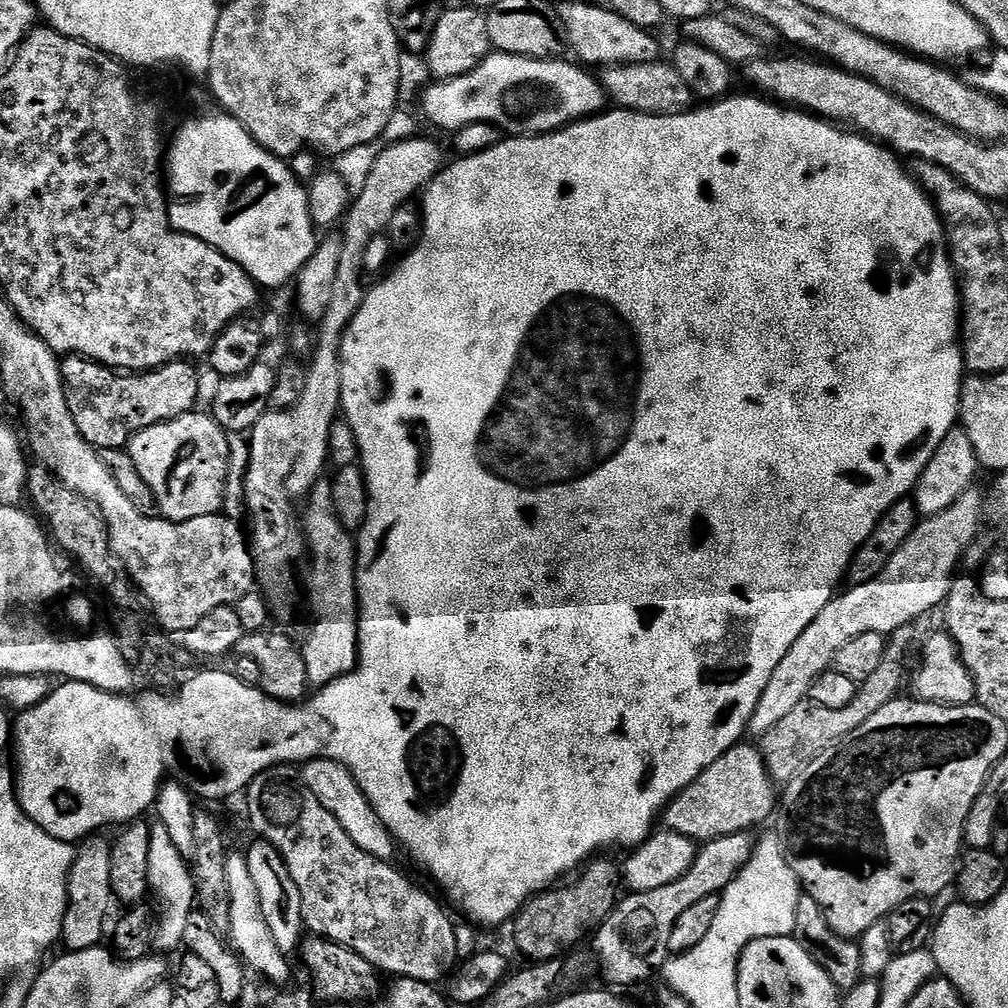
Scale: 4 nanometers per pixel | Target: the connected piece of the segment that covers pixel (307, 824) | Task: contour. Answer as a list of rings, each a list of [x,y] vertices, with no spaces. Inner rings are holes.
[[[296,766],[267,768],[258,778],[254,778],[246,789],[248,796],[248,820],[257,837],[269,840],[282,854],[290,870],[290,878],[302,894],[302,914],[304,927],[309,933],[324,936],[338,942],[354,954],[362,954],[381,973],[389,972],[392,978],[417,980],[439,985],[440,979],[451,977],[457,967],[458,938],[456,924],[448,917],[448,912],[428,892],[423,892],[416,884],[411,884],[395,867],[395,863],[379,860],[359,846],[354,846],[350,834],[342,830],[338,818],[314,798],[310,786],[306,786],[301,769]]]

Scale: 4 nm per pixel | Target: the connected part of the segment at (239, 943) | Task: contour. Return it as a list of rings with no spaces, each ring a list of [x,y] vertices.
[[[234,852],[229,855],[226,876],[229,883],[231,916],[231,930],[228,934],[233,949],[247,967],[253,966],[258,973],[272,982],[287,985],[292,974],[292,968],[288,962],[289,957],[287,953],[278,949],[274,941],[270,926],[267,925],[266,917],[263,915],[262,904],[258,899],[258,890],[255,889],[247,857],[243,853]]]

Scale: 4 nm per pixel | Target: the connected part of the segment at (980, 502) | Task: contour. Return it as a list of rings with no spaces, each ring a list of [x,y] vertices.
[[[969,490],[949,509],[940,514],[921,519],[919,526],[906,538],[902,550],[890,558],[886,570],[865,584],[852,584],[849,592],[841,591],[832,597],[831,602],[802,630],[798,642],[786,650],[786,658],[778,662],[778,670],[770,678],[766,690],[750,722],[748,732],[762,738],[794,706],[805,703],[809,699],[814,682],[823,672],[833,667],[838,650],[858,638],[858,634],[882,634],[887,637],[894,630],[915,625],[915,620],[923,618],[927,612],[941,607],[948,599],[952,581],[957,575],[958,565],[969,546],[977,539],[976,531],[980,528],[980,520],[986,516],[986,500],[976,490]]]

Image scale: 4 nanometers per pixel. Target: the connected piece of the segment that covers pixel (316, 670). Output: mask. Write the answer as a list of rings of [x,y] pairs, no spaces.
[[[321,482],[317,484],[316,487],[308,493],[306,497],[306,505],[307,504],[308,509],[306,509],[305,512],[303,509],[302,512],[302,527],[306,537],[306,552],[310,560],[312,556],[312,565],[308,568],[308,608],[312,611],[312,625],[308,628],[308,637],[302,640],[302,651],[304,653],[304,661],[306,662],[306,674],[308,675],[309,685],[323,686],[353,672],[353,670],[356,669],[356,661],[360,655],[360,599],[356,593],[356,549],[358,544],[354,539],[353,533],[347,532],[338,518],[338,514],[334,508],[331,483]]]

